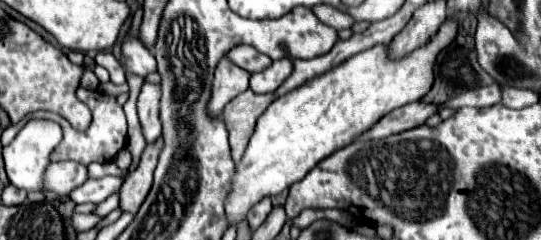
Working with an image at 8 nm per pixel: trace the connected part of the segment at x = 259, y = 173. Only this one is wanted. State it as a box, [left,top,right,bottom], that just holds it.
[225,16,457,222]

